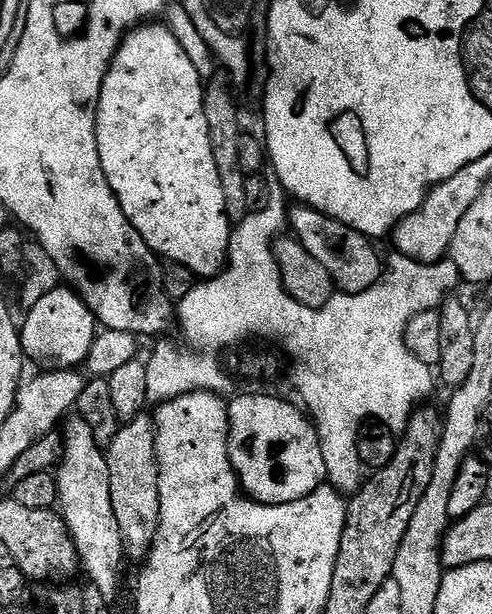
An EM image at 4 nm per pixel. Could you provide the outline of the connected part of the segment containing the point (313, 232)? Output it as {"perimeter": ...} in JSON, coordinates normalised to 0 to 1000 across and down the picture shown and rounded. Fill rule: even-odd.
{"perimeter":[[[624,334],[593,339],[587,347],[587,366],[598,384],[614,396],[624,409],[679,454],[683,466],[699,477],[730,479],[764,463],[778,445],[778,427],[758,402],[760,394],[675,353],[646,347]]]}

